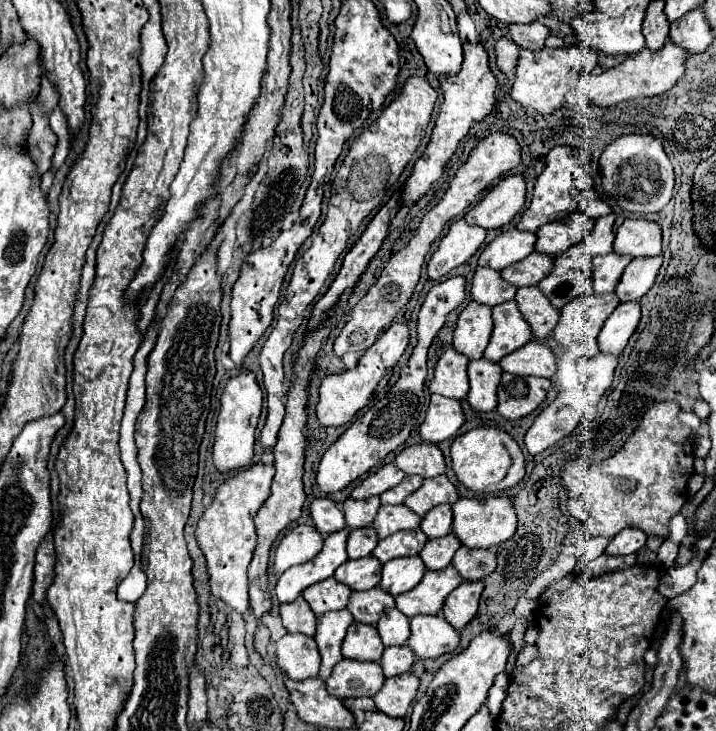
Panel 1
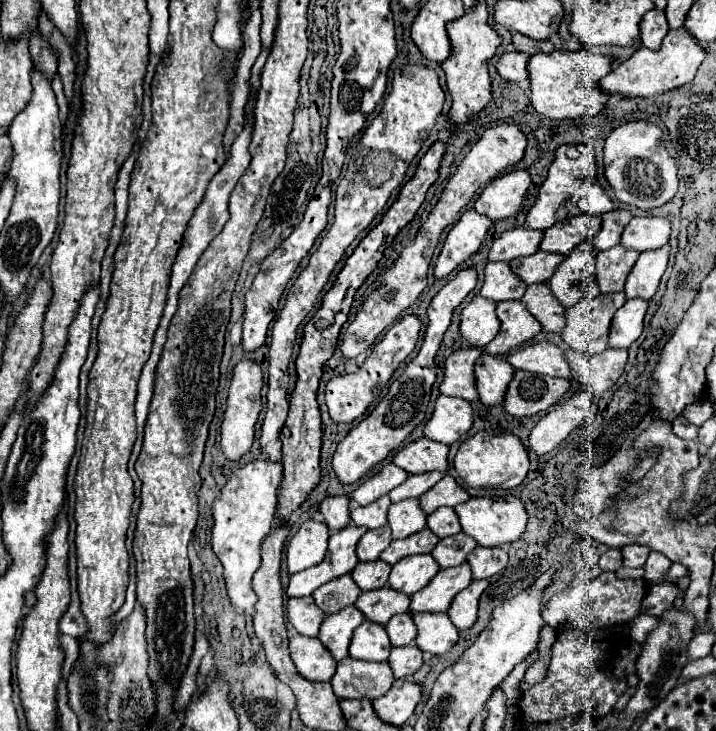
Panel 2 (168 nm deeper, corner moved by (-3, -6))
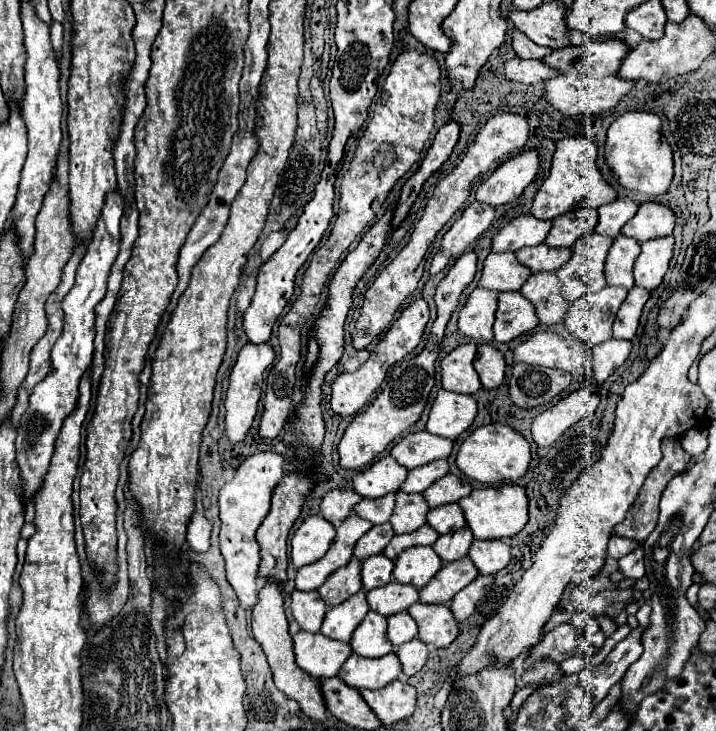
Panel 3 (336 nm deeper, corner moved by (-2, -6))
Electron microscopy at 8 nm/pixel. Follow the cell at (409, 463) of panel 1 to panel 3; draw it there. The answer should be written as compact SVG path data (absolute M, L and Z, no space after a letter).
M415 431L415 433L405 435L391 449L391 455L403 467L415 469L437 459L447 459L451 449L453 449L453 441L439 435L431 435L429 431Z

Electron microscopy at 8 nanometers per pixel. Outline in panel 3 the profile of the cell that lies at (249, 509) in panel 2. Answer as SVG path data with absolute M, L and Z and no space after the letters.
M263 451L247 457L235 477L221 487L219 493L219 519L221 519L221 555L227 565L227 579L235 589L243 607L257 603L257 569L259 569L259 543L255 539L257 527L269 513L271 495L283 477L285 457L275 451Z

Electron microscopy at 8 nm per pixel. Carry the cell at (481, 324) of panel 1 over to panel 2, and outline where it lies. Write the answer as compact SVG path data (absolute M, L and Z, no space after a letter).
M476 295L460 315L460 333L470 347L486 347L500 331L500 319L496 315L496 303Z

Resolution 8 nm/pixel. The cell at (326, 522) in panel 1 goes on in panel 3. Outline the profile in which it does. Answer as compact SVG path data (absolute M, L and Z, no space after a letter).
M337 487L331 489L323 501L321 501L321 513L325 515L325 519L329 523L333 523L335 527L349 517L351 509L355 503L359 503L363 497L359 493L355 493L353 489L345 489L345 487Z

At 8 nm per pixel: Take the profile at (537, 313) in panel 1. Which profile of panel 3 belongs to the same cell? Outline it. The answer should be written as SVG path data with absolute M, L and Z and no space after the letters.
M533 273L527 283L523 283L521 293L535 305L537 317L543 325L559 323L569 309L569 301L563 297L555 273Z

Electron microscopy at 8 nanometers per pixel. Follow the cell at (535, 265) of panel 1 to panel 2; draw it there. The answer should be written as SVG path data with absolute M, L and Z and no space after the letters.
M538 251L530 257L520 257L520 259L512 259L510 261L510 269L514 271L514 275L518 275L526 285L532 283L546 283L552 273L556 271L556 267L560 265L564 257L558 253L544 253Z

